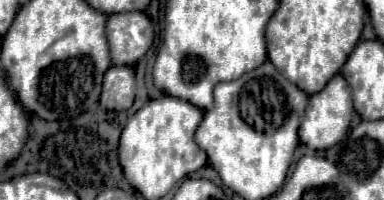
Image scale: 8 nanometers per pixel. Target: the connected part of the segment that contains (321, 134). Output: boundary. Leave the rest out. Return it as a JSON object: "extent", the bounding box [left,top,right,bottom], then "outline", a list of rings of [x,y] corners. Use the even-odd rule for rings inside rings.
{"extent":[299,75,353,151],"outline":[[[335,75],[325,85],[323,91],[309,97],[309,105],[305,109],[305,115],[303,115],[301,127],[299,127],[301,143],[305,143],[313,151],[325,151],[325,149],[333,147],[347,133],[349,123],[351,123],[351,115],[353,115],[353,91],[341,75]]]}

